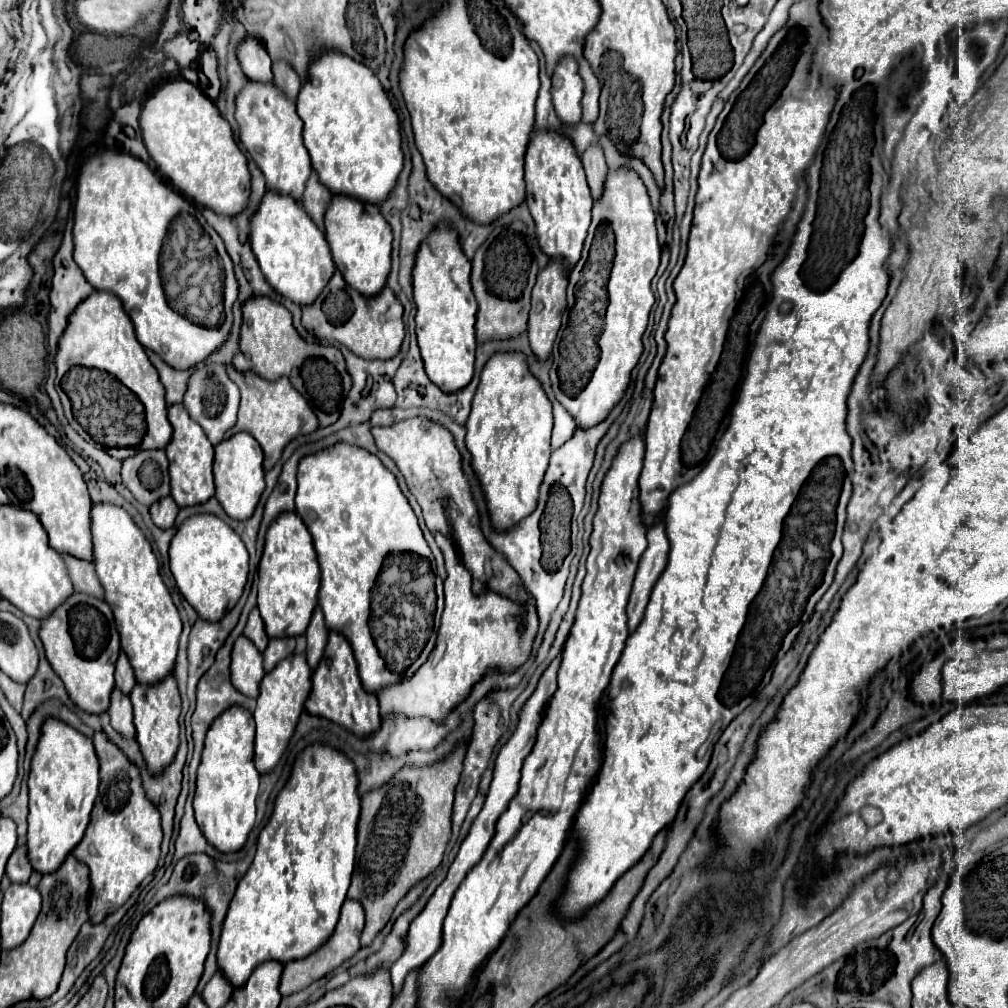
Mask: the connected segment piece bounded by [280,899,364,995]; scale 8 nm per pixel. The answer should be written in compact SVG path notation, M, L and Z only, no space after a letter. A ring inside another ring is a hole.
M346 899L346 903L342 905L342 911L340 911L340 919L338 919L338 927L334 929L334 935L330 935L330 939L318 951L314 951L314 955L308 955L306 959L296 959L296 961L290 961L290 963L284 965L284 973L282 973L282 981L280 981L280 993L282 995L292 995L292 993L304 989L306 985L310 985L312 981L316 981L316 979L324 977L326 973L330 973L344 959L352 957L360 949L362 929L364 929L362 905L354 903L352 899Z

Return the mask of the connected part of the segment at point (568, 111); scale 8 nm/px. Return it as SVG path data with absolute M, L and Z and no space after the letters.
M570 55L558 61L558 67L552 73L550 93L562 123L576 125L582 119L582 77L578 75L578 61L570 59Z

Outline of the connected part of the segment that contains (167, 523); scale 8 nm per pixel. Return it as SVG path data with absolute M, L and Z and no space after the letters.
M172 497L160 499L158 503L152 503L152 505L150 505L150 517L152 517L154 525L158 525L158 527L162 527L162 529L174 527L176 515L178 515L178 505L174 503Z

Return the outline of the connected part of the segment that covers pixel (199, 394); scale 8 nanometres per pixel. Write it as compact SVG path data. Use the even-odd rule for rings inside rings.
M218 363L196 365L194 373L188 379L188 389L184 393L184 407L198 421L198 425L204 429L204 433L212 445L220 443L224 439L224 433L236 423L238 401L240 401L238 387L228 379L222 365L218 365Z

